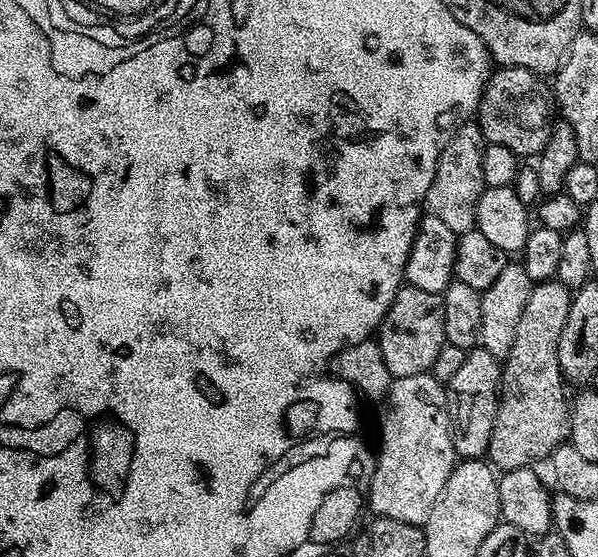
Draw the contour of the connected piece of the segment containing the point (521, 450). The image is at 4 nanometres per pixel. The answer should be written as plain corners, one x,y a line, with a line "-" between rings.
557,280
549,282
540,282
535,285
534,291
528,296
528,304
524,304
524,313
520,315
520,324
516,324
516,337
512,339
512,348
508,352
508,356
502,362
502,388
498,395
498,411
496,412
496,424
492,428
492,440
490,441
490,448
488,451
488,458
491,463
499,471
505,472
508,470
515,470
516,468
524,468
525,466
533,467
534,462
549,459
550,455
554,453
557,446
563,445
570,437
570,407
571,403
566,402
567,383
560,372
560,360
558,359
558,349
560,348
560,332
564,328
564,324
568,320
568,308
570,307
570,300
572,291
564,284
560,284

